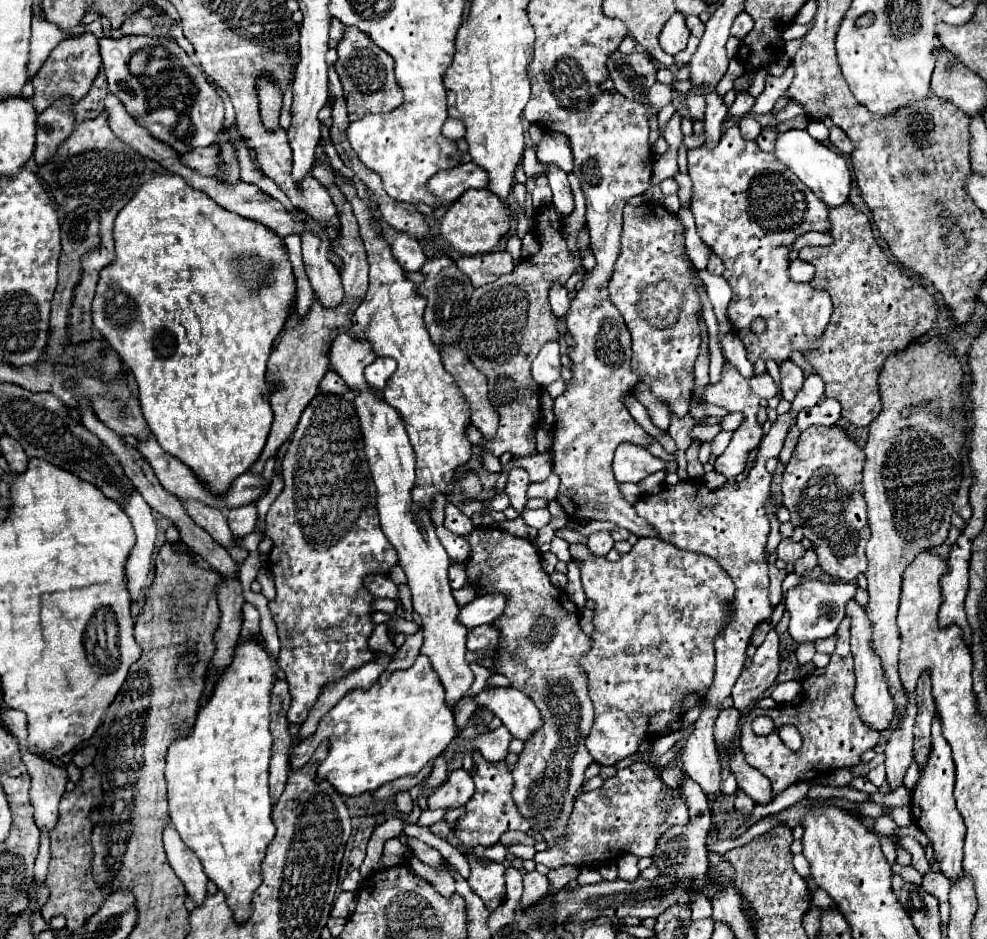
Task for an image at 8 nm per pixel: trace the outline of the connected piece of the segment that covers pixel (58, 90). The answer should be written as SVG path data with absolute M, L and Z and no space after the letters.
M82 33L76 39L66 39L62 43L58 43L58 47L54 47L54 51L50 53L50 59L46 59L46 63L42 65L42 69L38 71L38 75L32 79L34 85L34 95L32 95L32 105L38 113L42 113L50 103L54 103L54 99L62 97L62 95L70 95L72 101L82 99L92 81L98 75L98 69L102 65L100 59L100 51L98 51L98 41L92 33Z

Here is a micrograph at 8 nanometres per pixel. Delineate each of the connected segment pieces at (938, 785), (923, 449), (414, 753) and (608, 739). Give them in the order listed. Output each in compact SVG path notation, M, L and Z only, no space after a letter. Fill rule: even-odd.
M938 713L934 715L932 721L932 747L930 747L930 755L924 767L920 767L920 777L918 783L912 791L912 815L916 825L928 835L928 839L934 845L934 853L936 853L936 861L940 863L940 871L946 873L950 879L956 879L960 875L962 869L962 847L964 847L964 833L966 833L966 825L964 819L960 815L960 811L956 809L954 803L954 761L952 761L952 751L948 741L942 735L940 729L940 717Z
M932 339L924 345L908 343L906 349L896 351L890 359L884 361L884 367L878 377L878 391L882 399L882 411L868 427L868 439L864 445L864 479L862 479L862 495L868 505L868 523L870 523L870 541L866 545L868 557L868 593L870 603L866 605L866 613L874 625L874 651L882 659L882 667L886 671L890 693L896 701L898 715L902 713L902 703L906 703L904 687L898 679L898 649L900 635L896 627L896 611L900 601L902 587L902 571L916 559L918 553L938 547L946 541L950 529L950 515L954 505L954 495L962 483L964 461L964 419L962 419L962 399L960 399L960 383L962 383L962 367L952 351L952 347L942 347L938 339ZM904 411L914 411L904 417Z
M418 655L410 669L400 671L384 671L378 681L366 691L350 691L350 695L342 697L330 713L326 713L318 729L312 737L294 745L290 751L290 767L302 767L320 745L322 739L330 741L330 753L318 767L318 779L328 779L334 789L342 795L360 795L366 791L374 791L384 783L390 783L404 775L418 773L428 761L436 759L456 737L456 719L444 699L444 687L434 675L430 661L424 655Z
M640 537L638 543L630 549L630 553L622 555L614 563L606 561L606 559L596 559L594 555L588 553L588 547L582 545L582 543L570 545L570 555L572 555L572 559L584 559L584 565L580 569L584 593L586 593L588 599L592 599L596 603L596 609L594 609L596 631L592 635L592 649L590 649L590 653L586 653L580 659L580 665L588 673L588 691L590 691L590 699L594 703L594 725L592 725L592 731L588 733L588 737L586 737L586 749L590 751L590 755L594 757L596 763L600 763L601 766L611 766L620 759L632 757L638 751L638 745L642 741L652 739L656 735L664 735L666 731L674 733L670 729L672 721L682 719L682 715L686 711L700 705L700 701L704 699L704 695L710 687L710 679L714 677L714 639L722 631L722 627L726 627L730 615L734 613L734 583L726 575L726 571L720 567L720 563L714 561L712 557L706 557L706 555L694 553L694 551L682 551L682 549L674 547L672 543L666 543L658 537Z

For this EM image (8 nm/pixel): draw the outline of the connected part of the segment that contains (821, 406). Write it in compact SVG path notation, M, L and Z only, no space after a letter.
M822 399L810 409L802 409L796 418L796 425L804 431L810 425L836 425L840 419L840 403L836 399Z

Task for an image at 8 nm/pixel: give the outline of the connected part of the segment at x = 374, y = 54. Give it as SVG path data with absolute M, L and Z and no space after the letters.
M346 27L338 47L338 61L334 69L342 81L344 95L348 101L348 117L360 119L368 113L386 113L402 103L402 89L394 77L394 59L382 51L368 35L360 33L358 27Z

